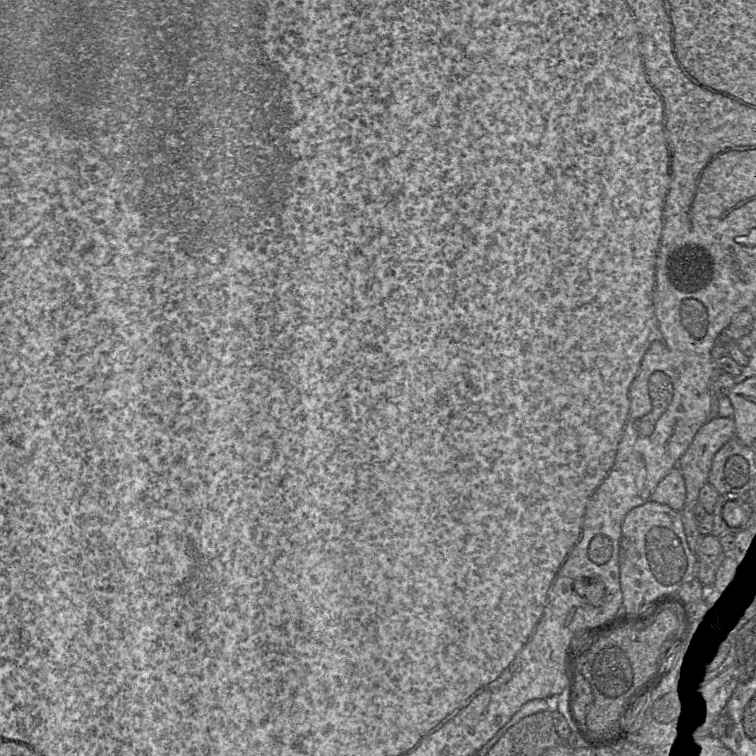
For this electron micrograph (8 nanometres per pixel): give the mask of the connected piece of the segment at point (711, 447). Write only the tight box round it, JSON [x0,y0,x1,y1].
[676,417,736,554]

